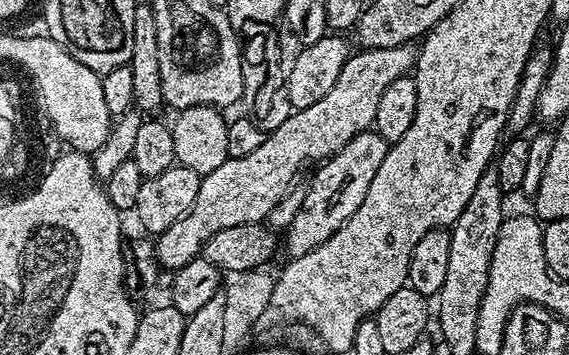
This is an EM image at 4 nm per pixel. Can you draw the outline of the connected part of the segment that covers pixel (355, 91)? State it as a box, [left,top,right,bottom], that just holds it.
[154,44,417,270]

